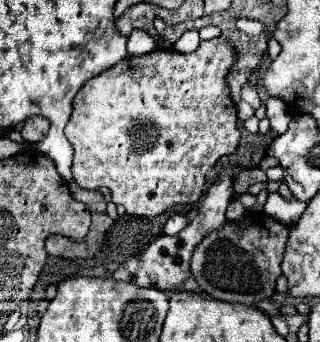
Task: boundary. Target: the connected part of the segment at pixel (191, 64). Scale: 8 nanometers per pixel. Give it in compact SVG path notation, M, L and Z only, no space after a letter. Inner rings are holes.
M217 37L211 41L201 41L197 51L193 51L193 53L179 53L175 49L155 49L143 57L127 57L121 63L117 63L115 67L109 67L103 73L99 73L97 77L89 79L77 93L77 97L73 101L73 115L65 127L65 135L75 149L71 171L73 171L73 179L79 183L79 187L83 187L83 189L109 187L115 205L123 205L129 215L143 215L143 217L157 217L157 215L165 213L167 209L171 209L173 205L197 203L205 191L207 171L219 161L219 157L231 155L239 143L237 109L229 97L229 87L225 83L225 75L231 69L233 61L235 61L233 47L229 45L229 41L225 37Z

